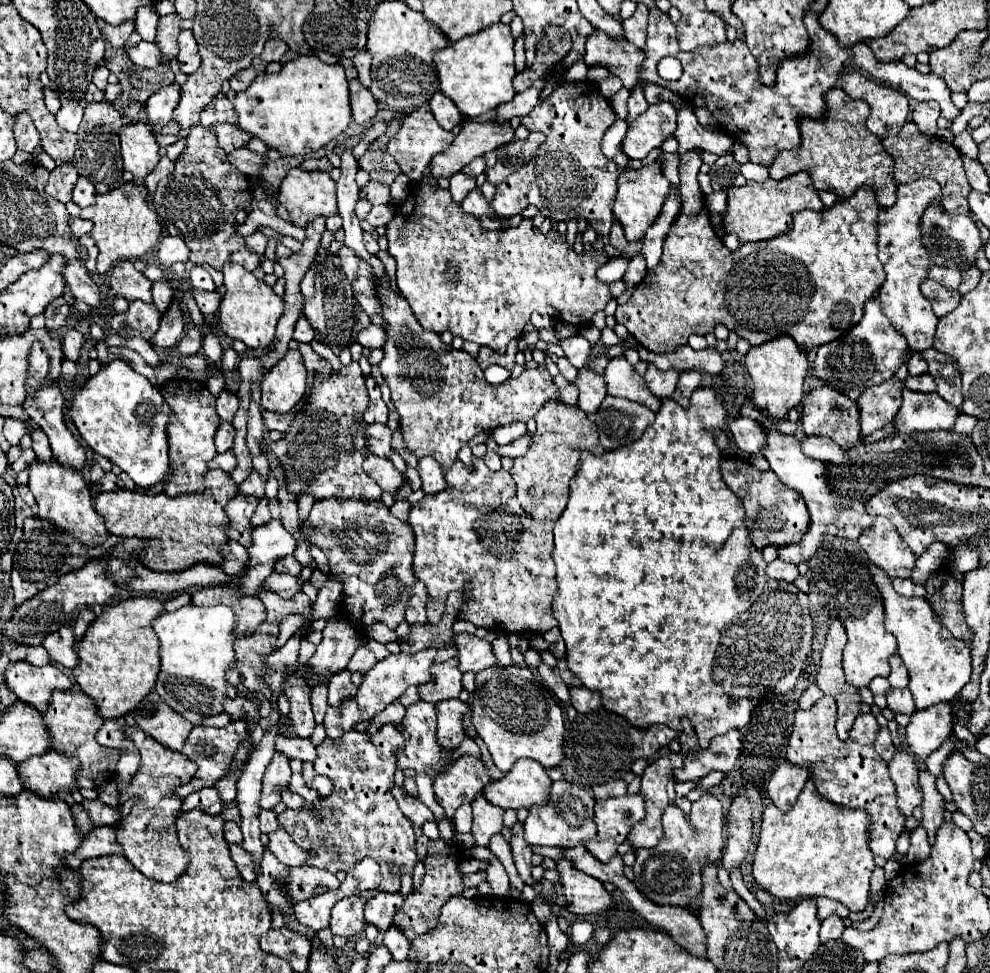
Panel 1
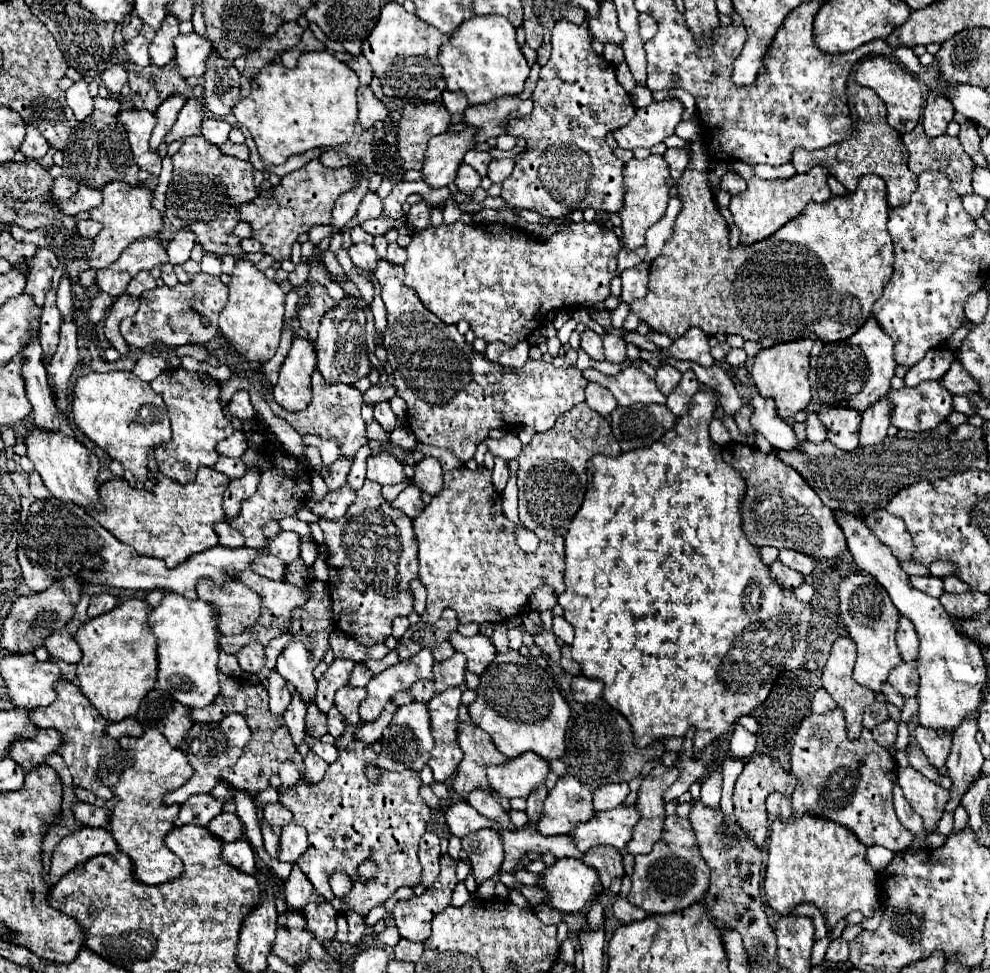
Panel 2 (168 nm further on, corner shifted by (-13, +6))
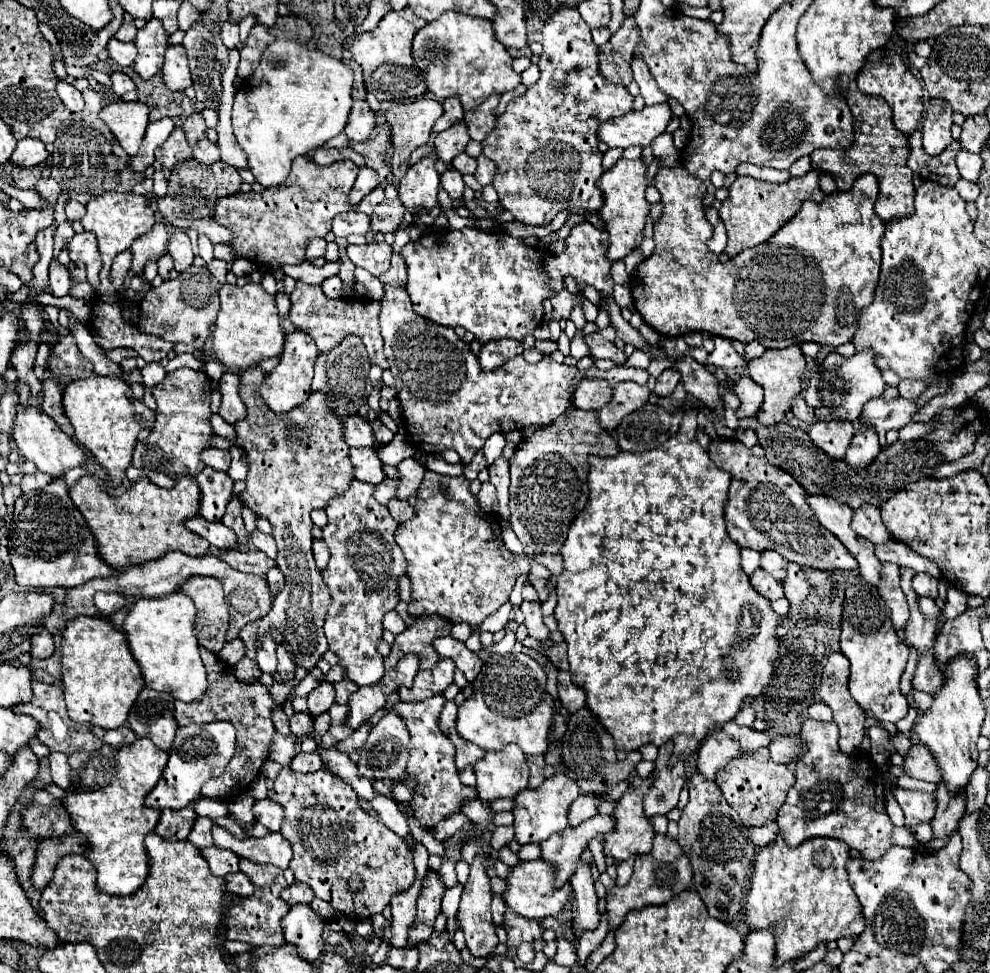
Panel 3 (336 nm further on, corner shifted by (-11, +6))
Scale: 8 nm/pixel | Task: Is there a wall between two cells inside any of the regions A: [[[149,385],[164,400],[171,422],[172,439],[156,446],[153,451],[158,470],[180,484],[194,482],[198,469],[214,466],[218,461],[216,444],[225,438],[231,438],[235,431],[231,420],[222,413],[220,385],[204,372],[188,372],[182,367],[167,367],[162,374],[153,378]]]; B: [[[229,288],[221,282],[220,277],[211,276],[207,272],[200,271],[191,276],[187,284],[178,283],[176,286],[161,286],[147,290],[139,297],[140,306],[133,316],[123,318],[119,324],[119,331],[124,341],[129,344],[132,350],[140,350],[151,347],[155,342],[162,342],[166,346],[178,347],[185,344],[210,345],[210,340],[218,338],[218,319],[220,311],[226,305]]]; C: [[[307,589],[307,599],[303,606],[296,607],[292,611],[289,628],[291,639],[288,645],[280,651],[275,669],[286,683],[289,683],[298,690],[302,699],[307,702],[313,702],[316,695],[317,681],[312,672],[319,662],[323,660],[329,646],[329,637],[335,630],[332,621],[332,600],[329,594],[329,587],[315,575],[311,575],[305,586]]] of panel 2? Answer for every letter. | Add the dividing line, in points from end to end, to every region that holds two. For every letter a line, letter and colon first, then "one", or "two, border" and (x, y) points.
A: one
B: one
C: one

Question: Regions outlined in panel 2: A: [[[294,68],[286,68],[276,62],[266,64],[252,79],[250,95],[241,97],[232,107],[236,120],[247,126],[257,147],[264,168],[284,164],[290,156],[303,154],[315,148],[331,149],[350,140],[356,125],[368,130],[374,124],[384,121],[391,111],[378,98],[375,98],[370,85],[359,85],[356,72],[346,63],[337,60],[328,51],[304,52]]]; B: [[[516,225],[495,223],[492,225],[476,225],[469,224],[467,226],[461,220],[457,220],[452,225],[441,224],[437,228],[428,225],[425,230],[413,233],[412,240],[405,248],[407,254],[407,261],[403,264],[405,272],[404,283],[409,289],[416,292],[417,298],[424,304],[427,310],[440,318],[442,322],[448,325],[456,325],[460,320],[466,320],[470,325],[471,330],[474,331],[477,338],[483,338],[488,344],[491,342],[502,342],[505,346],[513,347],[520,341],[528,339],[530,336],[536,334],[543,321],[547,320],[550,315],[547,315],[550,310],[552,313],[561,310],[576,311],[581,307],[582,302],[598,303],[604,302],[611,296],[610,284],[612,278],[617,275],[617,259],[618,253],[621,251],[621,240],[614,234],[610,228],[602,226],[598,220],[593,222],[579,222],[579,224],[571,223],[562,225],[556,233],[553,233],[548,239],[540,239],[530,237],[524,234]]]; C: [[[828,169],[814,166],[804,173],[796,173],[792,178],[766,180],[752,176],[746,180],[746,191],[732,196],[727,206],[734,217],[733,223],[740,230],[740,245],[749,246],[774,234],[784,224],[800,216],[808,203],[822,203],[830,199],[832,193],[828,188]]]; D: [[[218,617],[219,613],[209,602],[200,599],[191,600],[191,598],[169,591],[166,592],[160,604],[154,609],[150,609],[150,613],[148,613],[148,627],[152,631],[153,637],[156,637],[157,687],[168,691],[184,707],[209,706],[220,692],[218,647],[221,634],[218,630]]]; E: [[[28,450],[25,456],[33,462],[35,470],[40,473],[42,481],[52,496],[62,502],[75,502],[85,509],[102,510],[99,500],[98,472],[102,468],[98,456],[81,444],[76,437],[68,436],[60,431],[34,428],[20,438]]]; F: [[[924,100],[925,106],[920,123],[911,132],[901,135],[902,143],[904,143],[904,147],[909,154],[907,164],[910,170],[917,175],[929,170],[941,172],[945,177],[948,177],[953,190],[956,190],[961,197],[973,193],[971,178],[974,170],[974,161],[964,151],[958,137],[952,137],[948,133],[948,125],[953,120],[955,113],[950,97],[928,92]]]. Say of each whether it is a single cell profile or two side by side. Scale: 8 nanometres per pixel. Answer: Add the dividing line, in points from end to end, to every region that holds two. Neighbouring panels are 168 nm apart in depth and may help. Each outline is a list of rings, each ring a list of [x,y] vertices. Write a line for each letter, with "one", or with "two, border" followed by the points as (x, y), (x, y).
A: two, border (359, 85), (356, 90), (358, 113), (356, 121), (358, 123)
B: one
C: one
D: one
E: one
F: two, border (920, 122), (923, 131), (929, 137), (947, 133)

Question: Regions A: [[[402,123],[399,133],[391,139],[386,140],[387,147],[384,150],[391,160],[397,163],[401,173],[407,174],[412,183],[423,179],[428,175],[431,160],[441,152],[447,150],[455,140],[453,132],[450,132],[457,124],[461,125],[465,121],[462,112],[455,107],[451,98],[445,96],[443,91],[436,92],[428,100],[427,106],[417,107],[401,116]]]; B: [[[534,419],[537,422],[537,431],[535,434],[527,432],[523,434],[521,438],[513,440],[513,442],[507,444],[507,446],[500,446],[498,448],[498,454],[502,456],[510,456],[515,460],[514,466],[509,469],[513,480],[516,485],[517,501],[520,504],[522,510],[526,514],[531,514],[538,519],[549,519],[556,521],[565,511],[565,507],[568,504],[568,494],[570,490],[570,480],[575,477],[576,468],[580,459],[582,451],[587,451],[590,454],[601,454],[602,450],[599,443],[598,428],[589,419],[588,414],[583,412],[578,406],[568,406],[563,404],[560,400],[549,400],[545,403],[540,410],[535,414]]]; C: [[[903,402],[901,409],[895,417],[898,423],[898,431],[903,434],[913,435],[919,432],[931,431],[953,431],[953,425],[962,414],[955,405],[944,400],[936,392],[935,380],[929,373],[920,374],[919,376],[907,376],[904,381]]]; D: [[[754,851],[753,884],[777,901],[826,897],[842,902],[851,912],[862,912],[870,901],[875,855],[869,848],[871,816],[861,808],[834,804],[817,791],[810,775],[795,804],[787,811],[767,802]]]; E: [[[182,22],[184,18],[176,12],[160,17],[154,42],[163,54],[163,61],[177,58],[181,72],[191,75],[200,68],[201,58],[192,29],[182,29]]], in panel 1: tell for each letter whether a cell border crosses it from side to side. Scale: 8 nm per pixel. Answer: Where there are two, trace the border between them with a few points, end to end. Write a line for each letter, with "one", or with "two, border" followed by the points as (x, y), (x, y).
A: two, border (427, 106), (434, 119), (449, 131)
B: two, border (534, 435), (527, 451), (513, 458)
C: two, border (904, 387), (924, 392), (935, 391)
D: one
E: two, border (182, 29), (177, 36), (178, 51), (176, 57)

